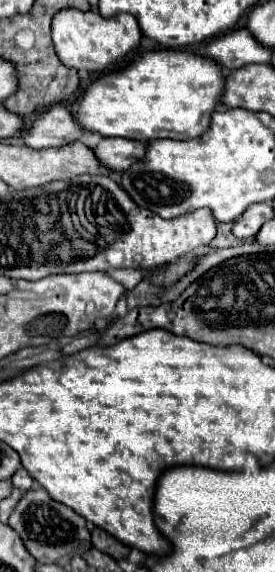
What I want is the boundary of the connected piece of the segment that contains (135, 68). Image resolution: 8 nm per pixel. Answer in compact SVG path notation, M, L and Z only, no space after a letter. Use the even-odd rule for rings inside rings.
M161 49L143 53L125 69L91 83L71 111L81 127L105 137L195 139L209 129L211 115L221 107L221 91L225 91L225 73L217 61L189 51Z

